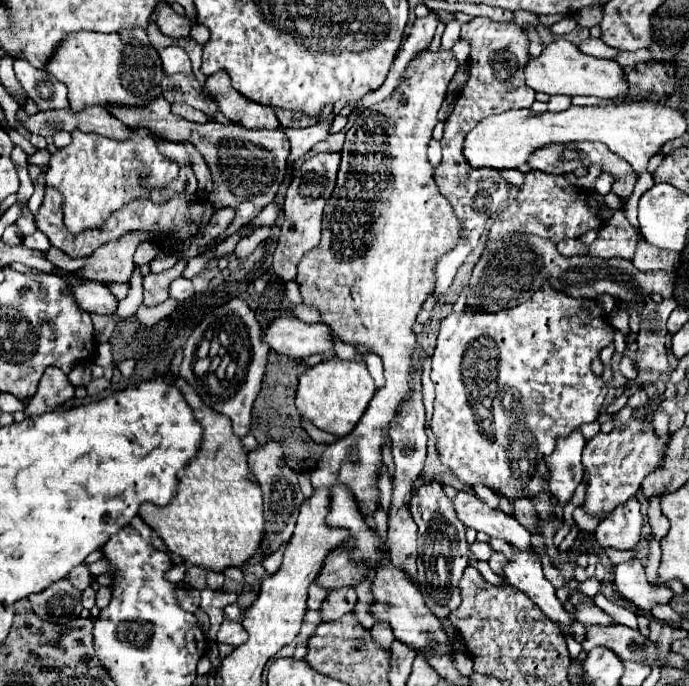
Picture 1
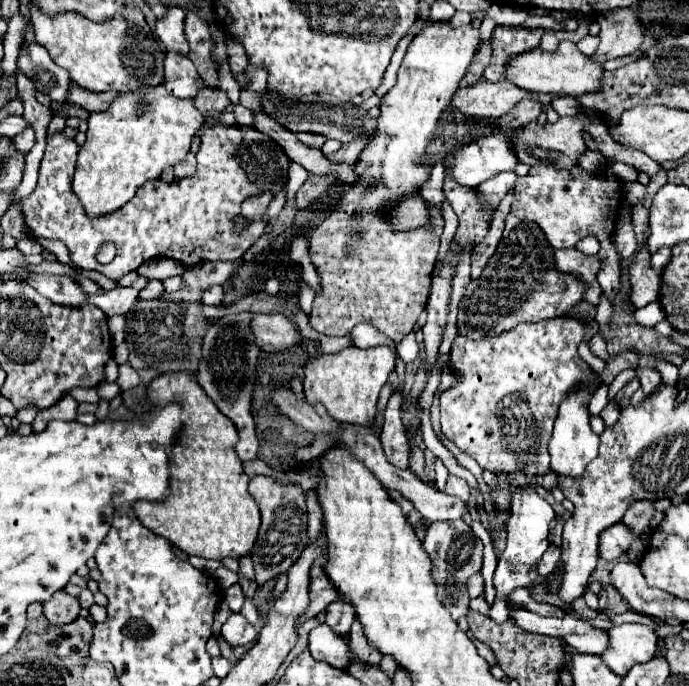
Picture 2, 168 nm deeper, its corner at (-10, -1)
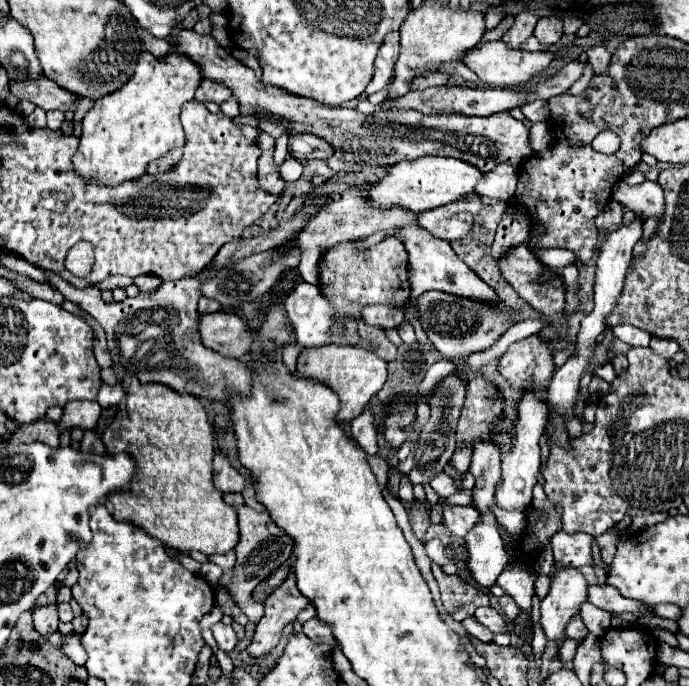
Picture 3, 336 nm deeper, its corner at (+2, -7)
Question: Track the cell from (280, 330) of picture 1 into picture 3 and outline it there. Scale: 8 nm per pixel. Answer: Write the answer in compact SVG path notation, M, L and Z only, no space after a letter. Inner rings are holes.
M202 314L198 320L198 332L204 346L228 358L240 358L242 354L248 354L252 346L250 332L234 314Z

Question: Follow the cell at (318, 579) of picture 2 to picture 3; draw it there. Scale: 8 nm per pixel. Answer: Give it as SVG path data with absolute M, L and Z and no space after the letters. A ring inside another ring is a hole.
M294 568L280 588L276 588L264 602L264 616L256 626L252 644L246 648L250 658L264 658L280 640L280 634L286 624L296 620L298 612L308 606L308 598L300 594L296 586Z

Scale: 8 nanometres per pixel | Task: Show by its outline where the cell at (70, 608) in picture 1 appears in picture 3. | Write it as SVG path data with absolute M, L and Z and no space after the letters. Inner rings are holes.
M42 606L32 610L34 616L34 628L42 636L50 636L52 632L58 630L58 608L56 606Z

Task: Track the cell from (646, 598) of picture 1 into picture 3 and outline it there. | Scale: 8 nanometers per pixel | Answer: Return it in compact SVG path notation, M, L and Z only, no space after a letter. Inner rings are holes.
M608 584L606 586L590 586L588 588L588 602L600 610L606 610L612 614L632 612L632 614L636 614L638 620L642 618L642 608L650 610L650 606L646 606L642 602L620 596L620 592L616 592L616 588L612 588Z

